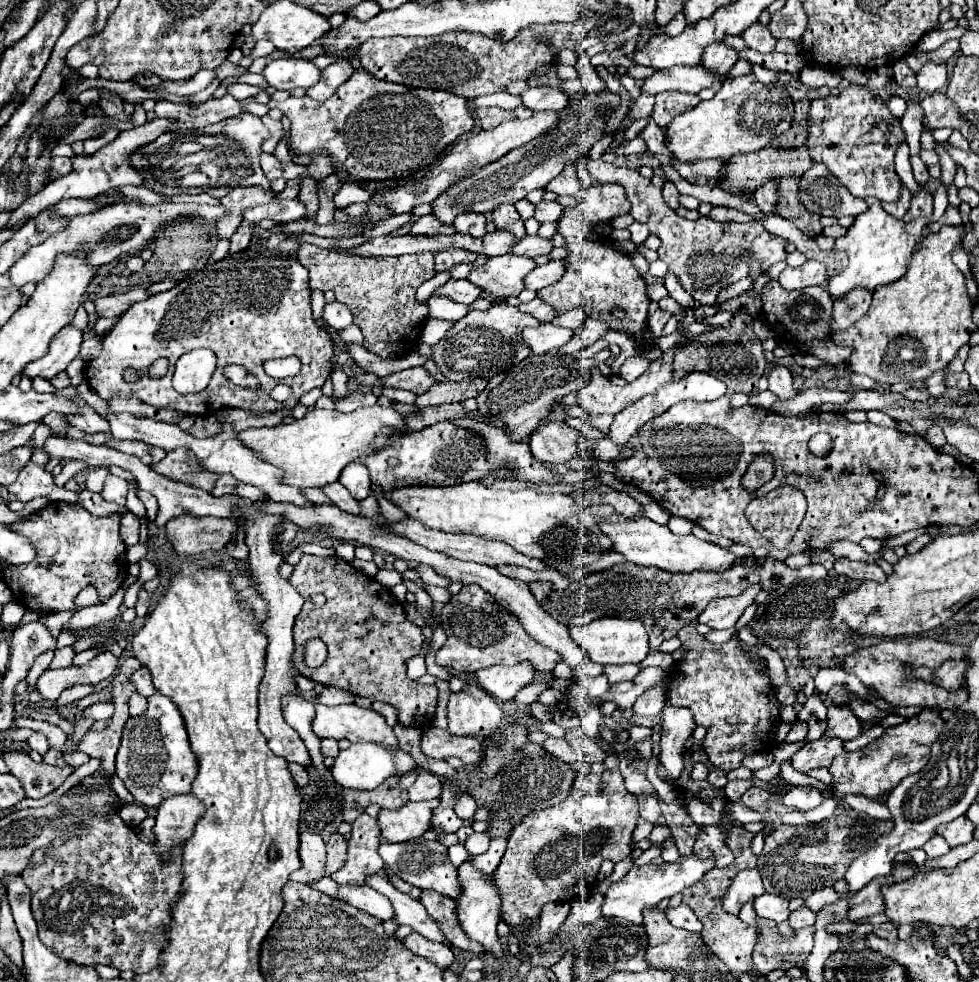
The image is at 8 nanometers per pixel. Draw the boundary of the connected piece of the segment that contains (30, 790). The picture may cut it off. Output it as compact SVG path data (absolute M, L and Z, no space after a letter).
M23 750L3 752L1 758L5 760L9 772L21 780L27 798L45 798L47 794L57 790L67 780L67 776L75 770L73 766L59 768L45 762L35 762Z

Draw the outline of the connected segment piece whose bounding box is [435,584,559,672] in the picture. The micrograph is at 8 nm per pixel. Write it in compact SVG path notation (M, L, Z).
M467 584L459 594L441 608L441 626L447 634L447 642L435 654L439 666L455 672L477 672L493 664L517 664L531 660L537 670L553 670L559 662L559 654L537 644L515 620L515 616L503 610L489 592L483 592L477 584Z

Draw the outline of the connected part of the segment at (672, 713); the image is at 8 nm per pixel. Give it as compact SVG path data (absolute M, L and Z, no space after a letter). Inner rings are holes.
M665 708L661 718L659 762L665 768L665 782L671 784L683 772L683 756L687 752L685 742L695 730L695 720L687 708Z

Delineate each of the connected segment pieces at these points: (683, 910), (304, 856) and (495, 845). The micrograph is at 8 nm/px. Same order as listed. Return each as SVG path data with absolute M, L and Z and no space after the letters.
M679 904L677 908L667 908L667 918L671 920L673 926L683 928L683 930L691 930L695 934L699 934L701 928L703 928L703 924L695 916L695 912L685 904Z
M301 832L301 868L291 874L293 882L313 884L325 876L325 842L317 834Z
M495 838L495 840L491 840L489 850L487 850L485 854L481 854L481 856L475 856L475 858L473 858L473 864L475 864L483 874L487 874L487 876L493 874L493 872L497 870L499 862L501 862L501 856L503 856L503 852L505 852L505 844L507 844L505 838Z

